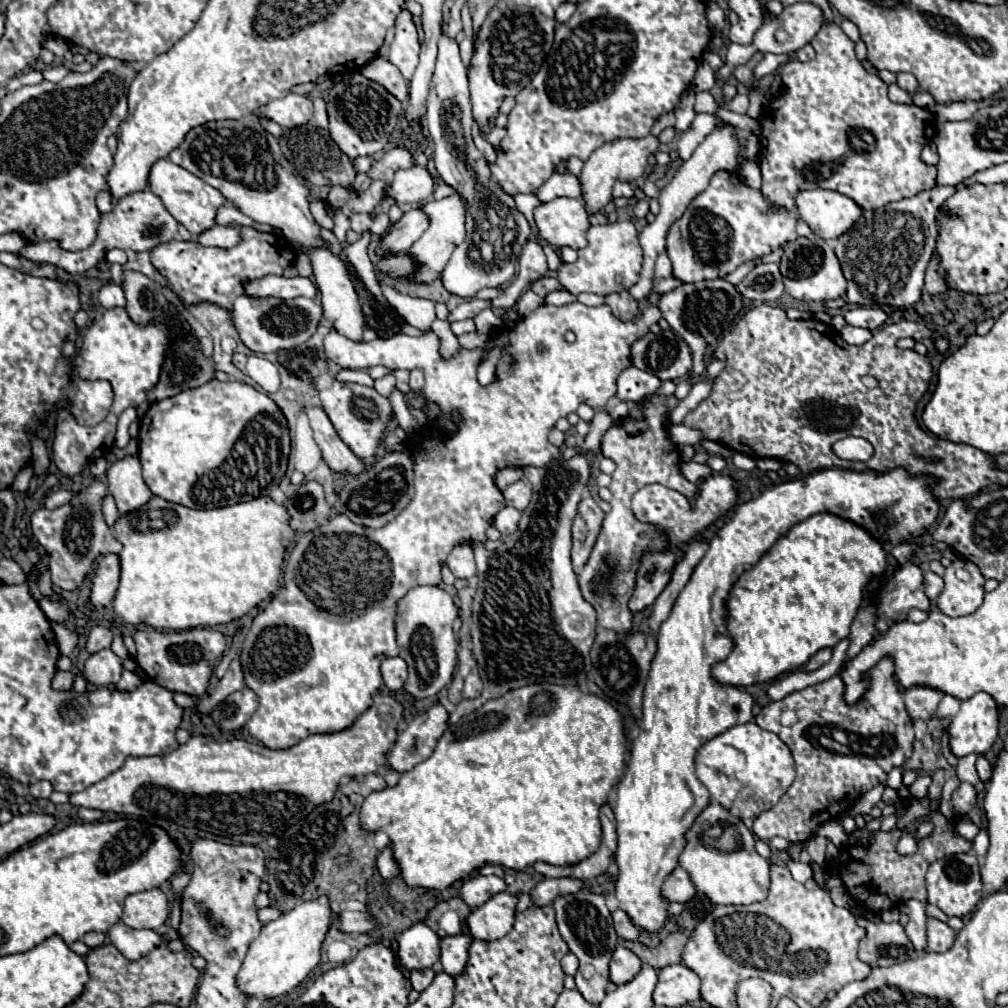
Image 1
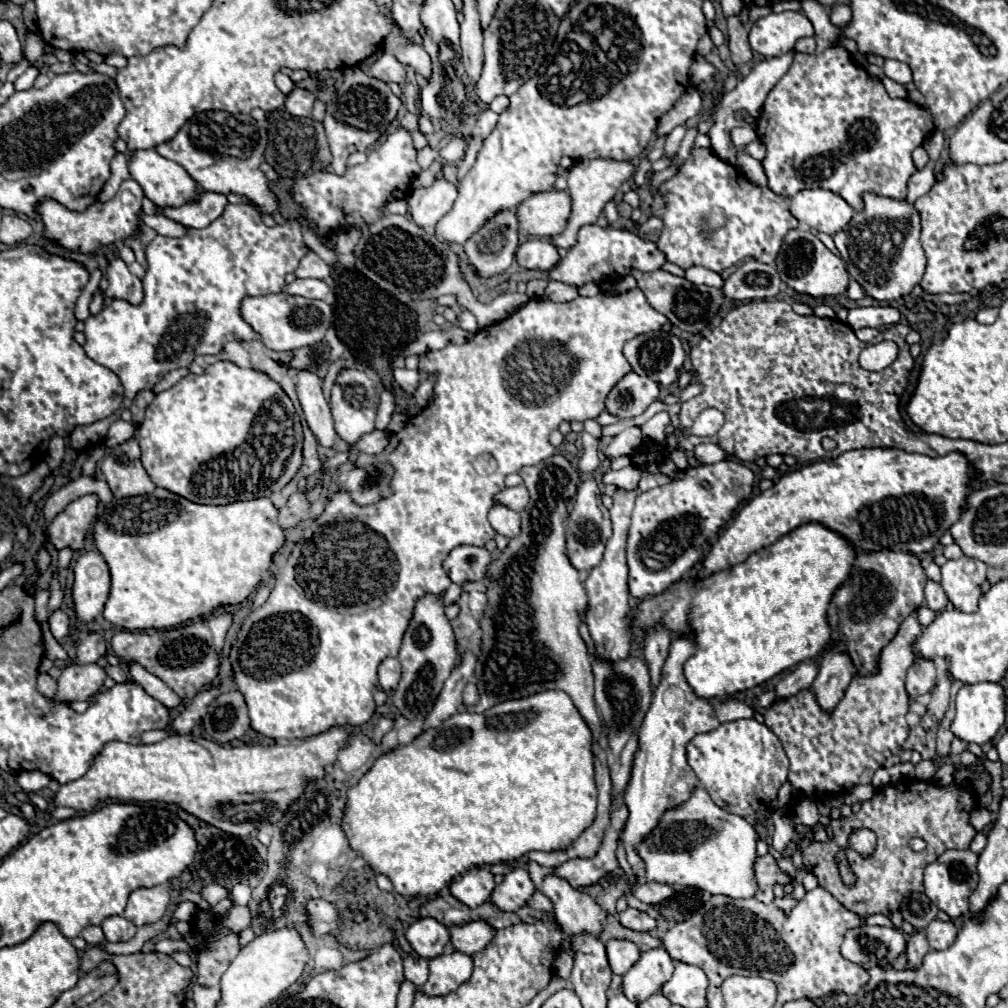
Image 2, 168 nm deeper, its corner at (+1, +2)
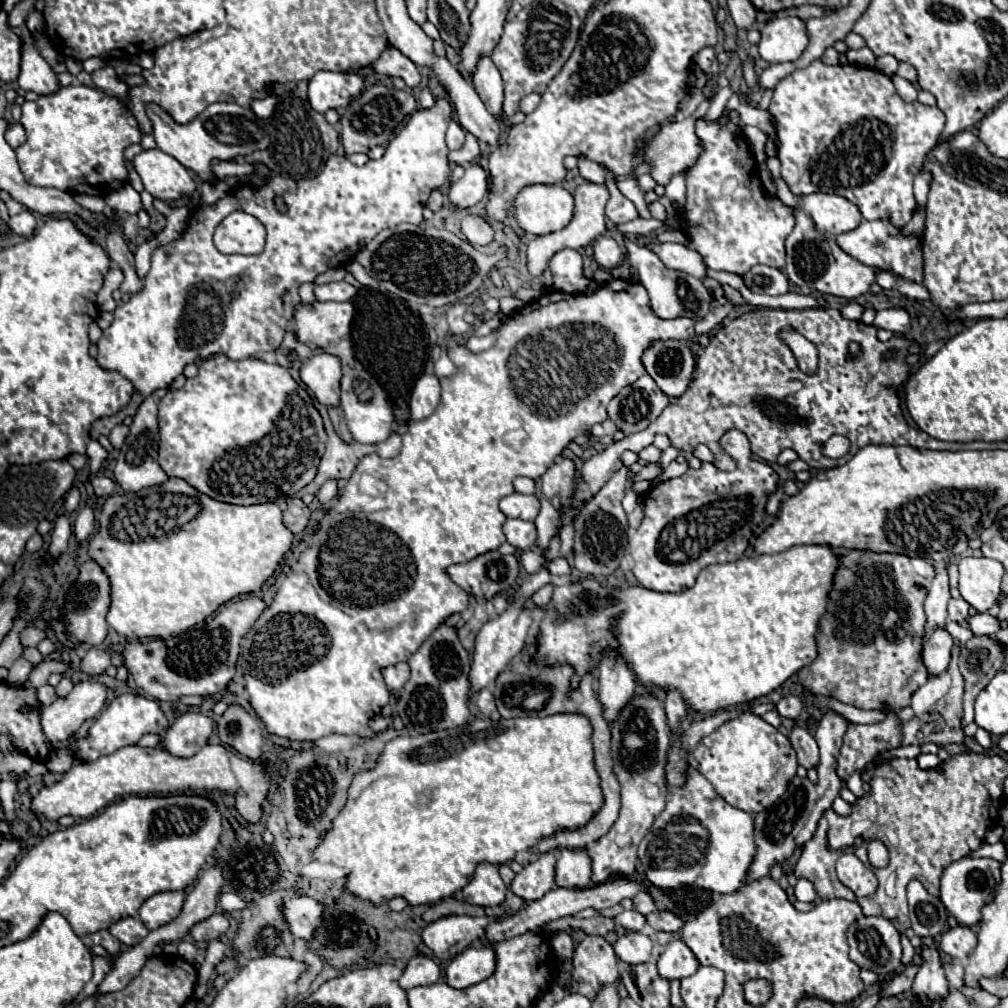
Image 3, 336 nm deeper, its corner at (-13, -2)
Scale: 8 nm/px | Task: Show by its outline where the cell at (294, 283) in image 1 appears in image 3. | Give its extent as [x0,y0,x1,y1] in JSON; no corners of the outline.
[314,282,358,302]

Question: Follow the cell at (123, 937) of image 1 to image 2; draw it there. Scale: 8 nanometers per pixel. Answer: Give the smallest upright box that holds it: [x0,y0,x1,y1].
[102,916,136,942]

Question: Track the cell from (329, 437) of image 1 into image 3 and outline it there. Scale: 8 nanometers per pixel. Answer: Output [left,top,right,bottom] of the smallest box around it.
[302,354,340,404]

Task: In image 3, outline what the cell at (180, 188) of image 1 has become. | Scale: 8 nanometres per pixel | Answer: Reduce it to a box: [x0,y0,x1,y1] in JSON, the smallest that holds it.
[132,148,196,200]

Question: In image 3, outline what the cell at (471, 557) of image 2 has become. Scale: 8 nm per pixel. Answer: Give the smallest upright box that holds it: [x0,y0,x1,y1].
[448,552,520,598]

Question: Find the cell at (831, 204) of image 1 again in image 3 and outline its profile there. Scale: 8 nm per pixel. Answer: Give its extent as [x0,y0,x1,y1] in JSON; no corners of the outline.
[800,192,862,236]

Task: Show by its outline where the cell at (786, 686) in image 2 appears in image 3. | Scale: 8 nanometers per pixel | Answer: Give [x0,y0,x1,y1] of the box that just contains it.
[776,696,802,720]

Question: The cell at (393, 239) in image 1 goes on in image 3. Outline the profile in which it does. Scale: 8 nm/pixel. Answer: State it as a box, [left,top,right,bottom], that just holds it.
[448,164,490,210]

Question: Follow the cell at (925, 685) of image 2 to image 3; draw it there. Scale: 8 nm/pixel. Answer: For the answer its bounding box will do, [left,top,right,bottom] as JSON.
[922,628,954,676]

